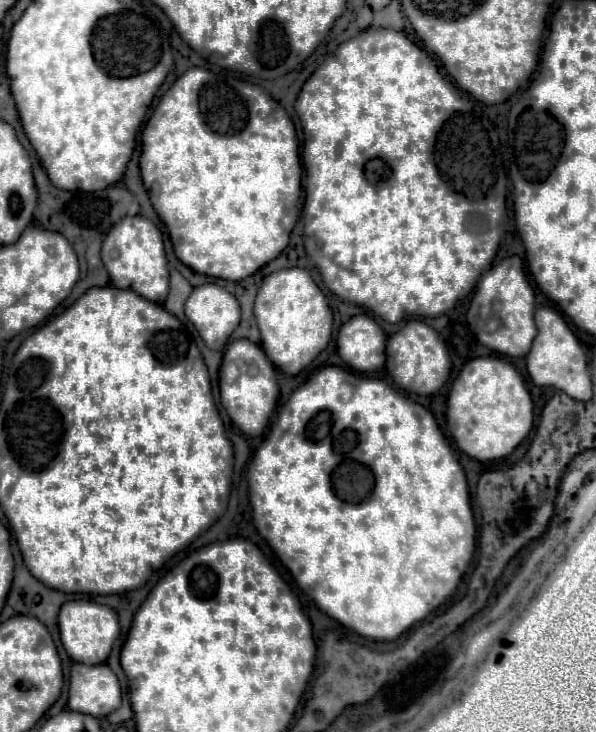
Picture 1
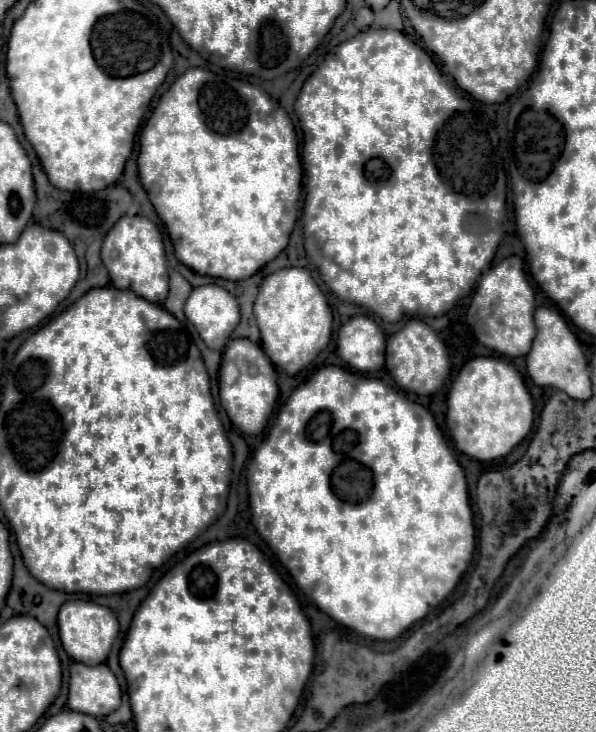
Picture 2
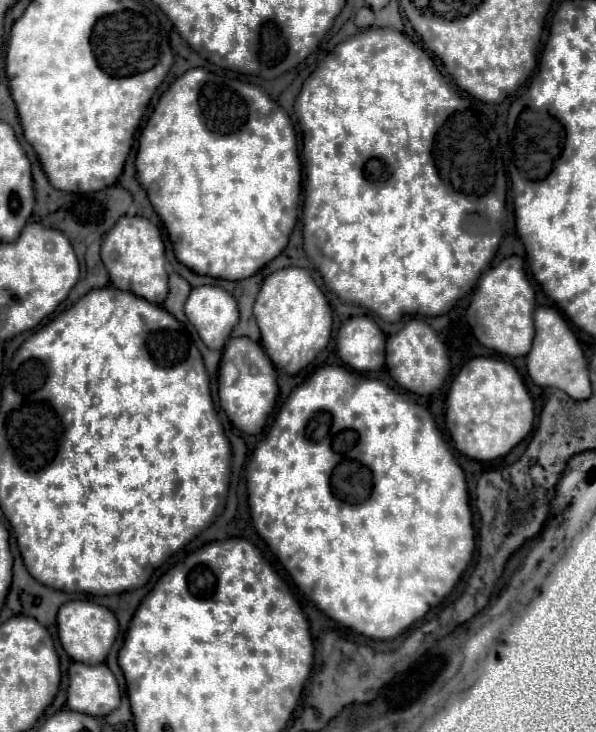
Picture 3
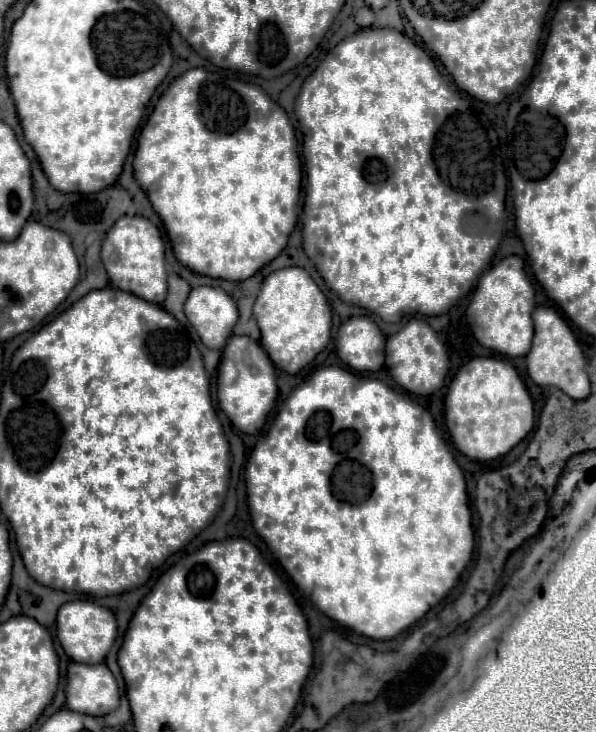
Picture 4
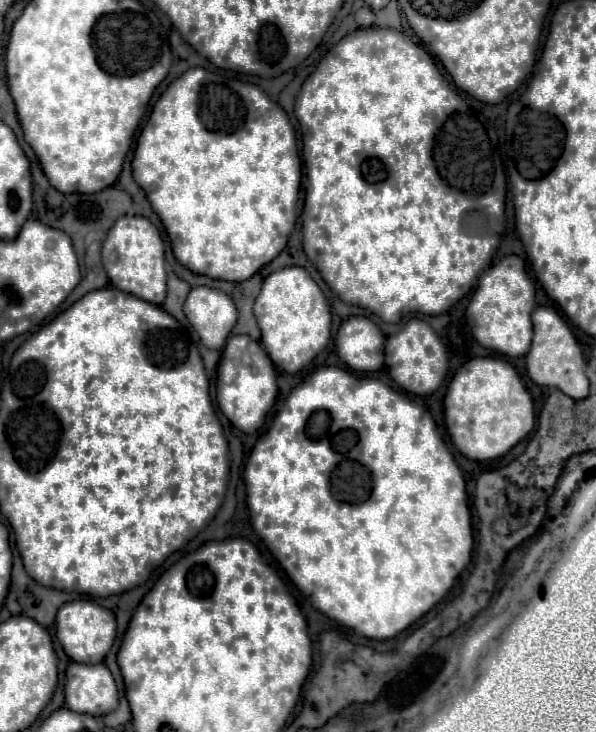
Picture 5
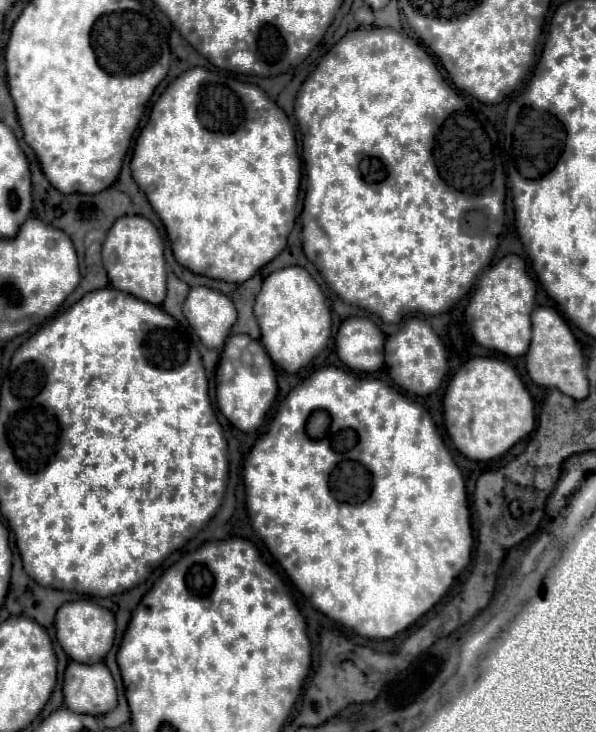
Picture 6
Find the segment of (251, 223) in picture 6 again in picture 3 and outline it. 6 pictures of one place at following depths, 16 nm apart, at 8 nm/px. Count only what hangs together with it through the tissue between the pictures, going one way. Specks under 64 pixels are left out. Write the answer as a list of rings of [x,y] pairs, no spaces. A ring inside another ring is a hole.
[[[190,68],[184,72],[176,82],[160,96],[158,108],[154,108],[152,116],[148,118],[146,126],[140,132],[138,138],[138,152],[136,152],[136,180],[142,184],[146,190],[154,210],[162,218],[168,236],[174,244],[174,254],[176,258],[188,266],[196,274],[206,274],[212,278],[222,278],[222,280],[246,280],[254,276],[262,266],[266,266],[270,260],[274,260],[288,244],[288,236],[296,224],[296,207],[300,198],[300,180],[302,180],[302,166],[296,146],[296,134],[292,128],[292,122],[288,114],[284,112],[282,106],[278,106],[264,90],[260,90],[254,84],[240,82],[236,78],[228,76],[218,76],[214,72],[208,72],[204,68]]]

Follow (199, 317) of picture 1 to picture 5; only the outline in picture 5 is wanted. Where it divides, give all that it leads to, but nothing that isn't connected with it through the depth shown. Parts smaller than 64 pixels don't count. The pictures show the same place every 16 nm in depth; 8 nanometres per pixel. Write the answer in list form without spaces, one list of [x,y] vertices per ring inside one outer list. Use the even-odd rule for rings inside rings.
[[[196,286],[184,302],[184,314],[206,348],[224,348],[224,342],[236,324],[236,306],[220,290]]]

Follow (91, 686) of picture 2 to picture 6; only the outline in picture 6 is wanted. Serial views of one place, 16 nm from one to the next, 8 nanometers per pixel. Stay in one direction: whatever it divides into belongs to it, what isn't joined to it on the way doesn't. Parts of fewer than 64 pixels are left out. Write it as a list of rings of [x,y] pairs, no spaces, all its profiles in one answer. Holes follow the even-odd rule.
[[[70,662],[64,672],[64,704],[72,712],[84,712],[92,716],[104,716],[112,708],[116,708],[116,684],[112,680],[110,670],[100,664],[80,664]]]

